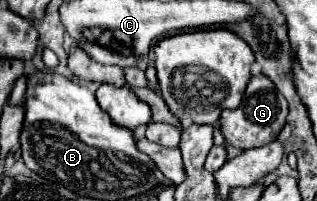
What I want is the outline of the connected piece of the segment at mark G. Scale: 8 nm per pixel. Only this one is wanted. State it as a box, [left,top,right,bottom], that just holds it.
[221,76,287,150]

